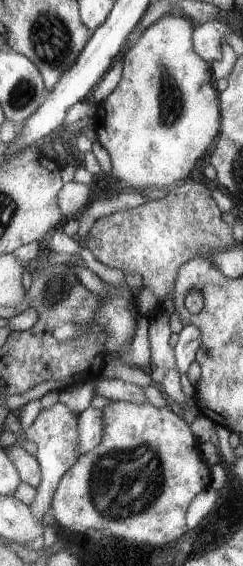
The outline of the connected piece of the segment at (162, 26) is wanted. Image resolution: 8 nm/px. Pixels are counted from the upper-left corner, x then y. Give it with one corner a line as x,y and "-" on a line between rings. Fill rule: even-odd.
161,16
153,22
139,40
127,48
121,58
123,74
117,88
97,104
93,116
97,142
107,150
111,158
111,182
113,190
125,188
175,188
185,180
201,158
203,152
217,140
221,132
221,114
217,114
217,92
211,84
209,66
193,50
193,20
185,16

